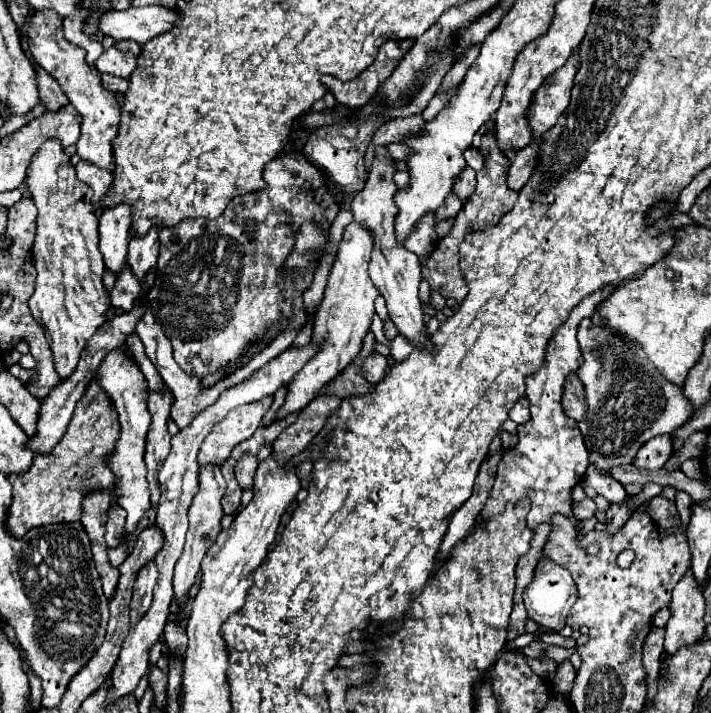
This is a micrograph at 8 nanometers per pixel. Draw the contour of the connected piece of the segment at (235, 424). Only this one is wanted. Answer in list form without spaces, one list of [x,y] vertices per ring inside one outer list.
[[[265,397],[257,403],[241,405],[229,411],[229,415],[223,421],[215,423],[211,435],[205,437],[199,451],[199,463],[223,463],[237,443],[249,439],[255,433],[255,429],[261,425],[261,417],[269,411],[271,403],[273,397]]]

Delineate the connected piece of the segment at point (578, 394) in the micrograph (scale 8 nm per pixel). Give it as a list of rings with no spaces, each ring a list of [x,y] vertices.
[[[567,375],[561,405],[563,405],[563,411],[567,415],[571,415],[571,419],[575,419],[575,421],[585,419],[587,403],[585,403],[585,395],[583,395],[583,383],[579,381],[577,375]]]

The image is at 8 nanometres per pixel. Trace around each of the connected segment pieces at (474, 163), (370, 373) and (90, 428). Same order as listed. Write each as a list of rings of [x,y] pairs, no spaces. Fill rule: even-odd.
[[[467,149],[463,155],[465,155],[465,161],[471,169],[475,169],[475,171],[483,169],[483,155],[477,149]]]
[[[371,353],[363,359],[363,369],[361,369],[361,375],[365,377],[367,383],[379,383],[383,379],[387,371],[387,359],[379,353]]]
[[[89,383],[85,395],[79,399],[73,419],[49,455],[35,455],[33,465],[23,475],[9,475],[13,485],[13,501],[7,509],[7,531],[13,537],[23,537],[33,527],[45,527],[55,523],[79,521],[81,501],[93,489],[113,491],[115,477],[105,463],[105,457],[113,451],[119,439],[119,421],[107,399],[105,391],[97,383]]]

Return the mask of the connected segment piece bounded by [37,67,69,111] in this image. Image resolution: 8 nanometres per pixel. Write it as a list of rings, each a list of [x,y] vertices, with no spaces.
[[[37,67],[37,73],[39,73],[39,99],[45,105],[45,109],[47,111],[59,111],[61,107],[65,107],[69,103],[69,99],[59,89],[55,79],[51,75],[47,75],[47,71],[41,67]]]

